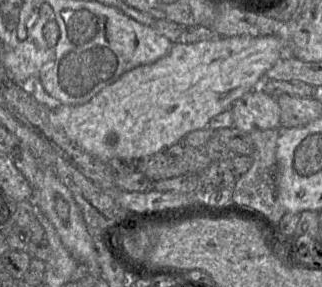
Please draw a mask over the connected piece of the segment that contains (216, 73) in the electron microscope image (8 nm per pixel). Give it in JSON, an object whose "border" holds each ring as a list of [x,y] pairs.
{"border":[[[273,36],[217,37],[207,41],[200,41],[191,44],[173,44],[168,55],[162,57],[155,63],[138,66],[124,73],[117,81],[105,87],[89,102],[79,106],[61,104],[52,110],[55,114],[55,121],[57,121],[57,123],[63,128],[69,139],[85,152],[107,163],[114,158],[140,160],[181,142],[182,139],[192,131],[206,129],[209,121],[213,117],[230,110],[231,106],[238,98],[245,93],[260,87],[261,83],[265,79],[266,72],[271,69],[275,62],[284,55],[284,43],[279,38]]]}

